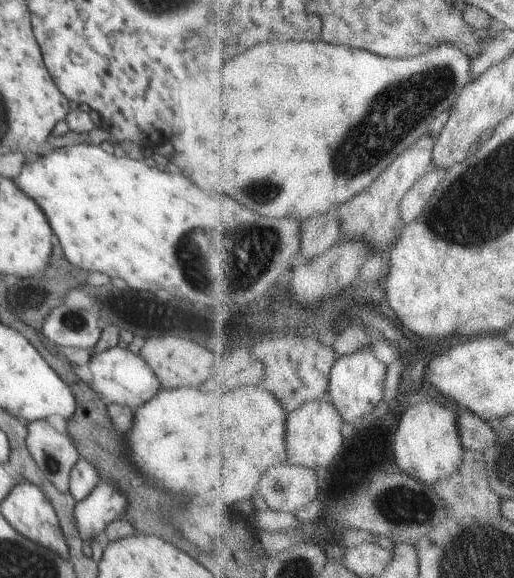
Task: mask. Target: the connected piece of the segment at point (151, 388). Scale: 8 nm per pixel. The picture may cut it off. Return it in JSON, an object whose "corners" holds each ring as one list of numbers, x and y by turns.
{"corners":[[120,346,109,347,98,354,92,353,88,367,92,373,91,389,108,405,119,404,134,410,154,398,161,388,158,376,148,363,140,355]]}

